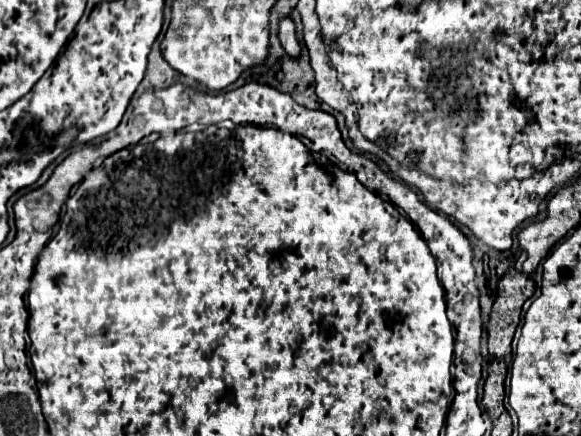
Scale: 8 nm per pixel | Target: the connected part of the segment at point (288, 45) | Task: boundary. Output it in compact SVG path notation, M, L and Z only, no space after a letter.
M282 18L278 22L278 38L280 38L280 44L284 46L284 50L290 54L290 56L298 56L300 54L300 42L296 38L296 32L294 32L294 22L288 20L288 18Z

